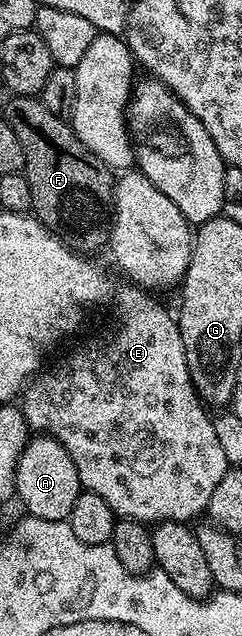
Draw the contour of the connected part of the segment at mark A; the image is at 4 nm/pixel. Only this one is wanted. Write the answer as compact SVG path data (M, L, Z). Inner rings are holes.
M44 434L34 435L25 443L23 454L17 467L17 494L24 511L35 518L44 520L68 520L75 498L82 492L79 470L71 462L71 454L55 438Z

